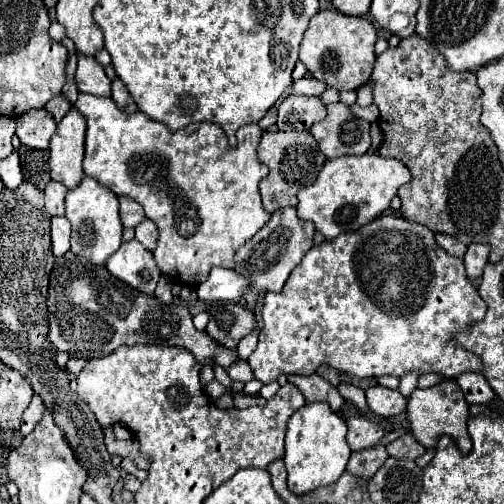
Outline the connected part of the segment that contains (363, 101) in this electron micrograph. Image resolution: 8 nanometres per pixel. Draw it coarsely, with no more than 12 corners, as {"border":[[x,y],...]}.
{"border":[[372,83],[358,87],[356,103],[366,107],[372,103]]}

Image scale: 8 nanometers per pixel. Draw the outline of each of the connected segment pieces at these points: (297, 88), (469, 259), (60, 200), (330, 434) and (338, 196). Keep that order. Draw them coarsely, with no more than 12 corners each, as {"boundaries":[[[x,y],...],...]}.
{"boundaries":[[[315,78],[294,81],[291,94],[320,96],[327,85]],[[490,245],[468,247],[464,255],[468,279],[482,275]],[[50,181],[44,189],[46,211],[64,215],[64,197],[68,189]],[[326,401],[290,419],[288,489],[306,495],[346,471],[346,423]],[[378,153],[328,159],[298,193],[326,239],[382,215],[410,171]]]}

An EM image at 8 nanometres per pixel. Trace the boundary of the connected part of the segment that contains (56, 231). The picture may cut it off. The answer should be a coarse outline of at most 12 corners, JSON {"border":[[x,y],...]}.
{"border":[[52,217],[52,251],[62,257],[70,249],[66,217]]}

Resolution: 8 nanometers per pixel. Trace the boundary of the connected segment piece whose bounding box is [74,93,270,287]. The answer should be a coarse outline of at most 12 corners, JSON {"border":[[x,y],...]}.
{"border":[[80,93],[84,173],[196,287],[268,223],[258,125],[172,133]]}

